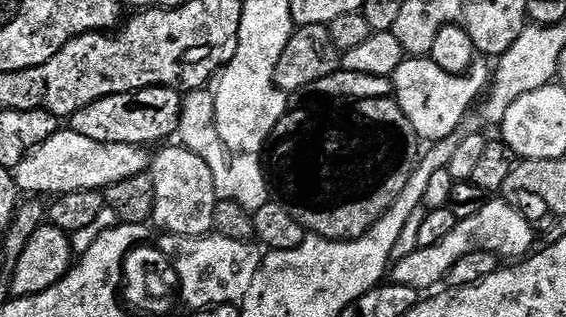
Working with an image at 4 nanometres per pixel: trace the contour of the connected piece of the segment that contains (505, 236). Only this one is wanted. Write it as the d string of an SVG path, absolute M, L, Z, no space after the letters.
M491 200L478 215L459 221L452 232L439 243L418 249L412 252L412 256L404 256L404 260L393 263L393 281L408 284L408 288L416 288L419 292L426 292L429 286L441 283L452 264L456 264L460 256L468 256L468 252L492 252L502 260L525 259L535 249L534 230L535 223L529 222L523 214L516 212L512 204L505 200Z

